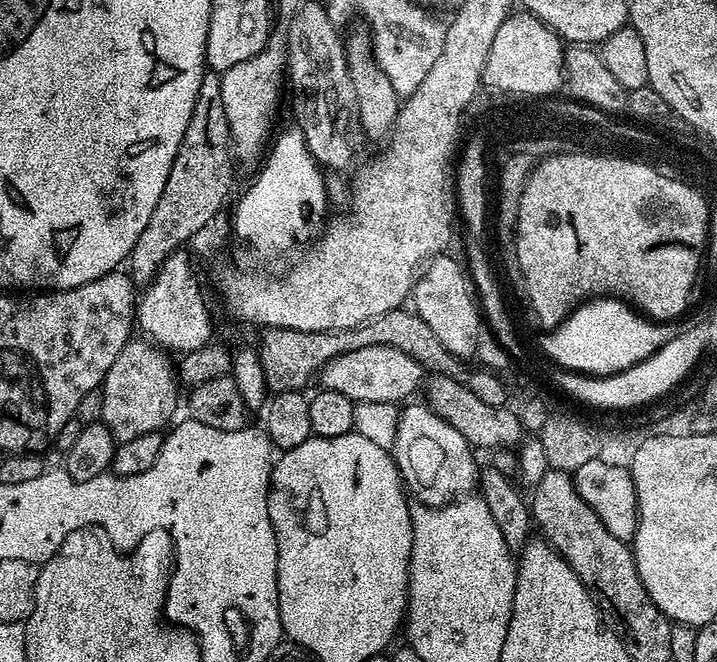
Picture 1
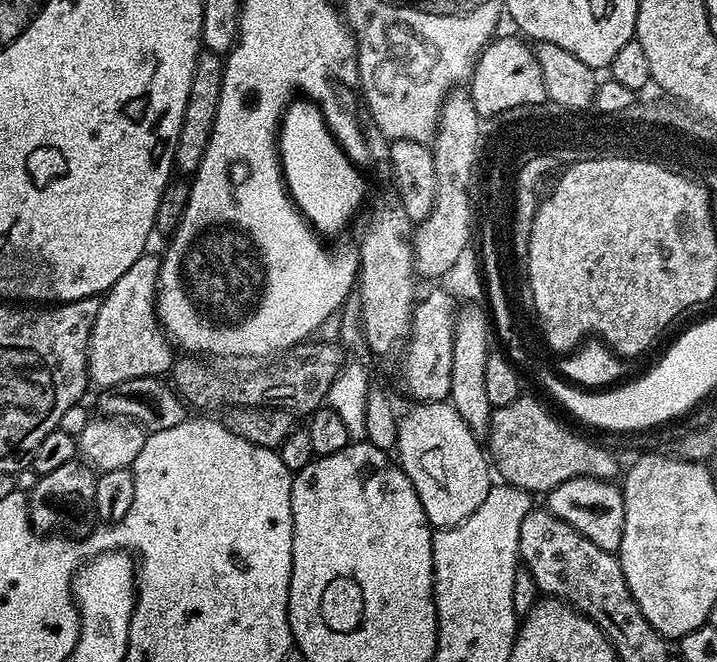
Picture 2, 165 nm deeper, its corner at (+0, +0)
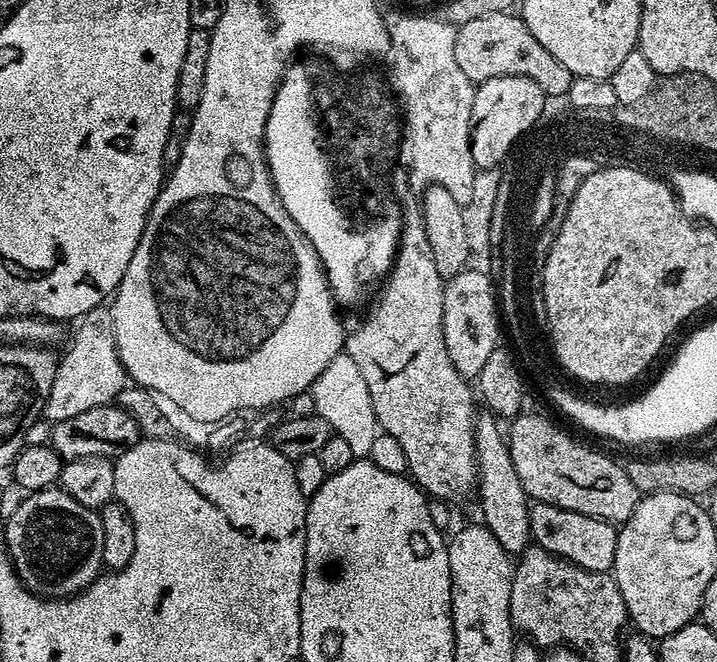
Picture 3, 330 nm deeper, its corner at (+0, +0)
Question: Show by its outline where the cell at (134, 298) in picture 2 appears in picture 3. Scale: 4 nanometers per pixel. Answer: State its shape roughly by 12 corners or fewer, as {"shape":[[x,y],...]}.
{"shape":[[107,307],[75,321],[44,416],[113,403],[125,374]]}

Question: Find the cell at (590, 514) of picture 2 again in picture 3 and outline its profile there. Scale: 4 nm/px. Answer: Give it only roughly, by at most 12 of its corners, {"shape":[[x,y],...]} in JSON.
{"shape":[[536,502],[535,547],[612,572],[617,525]]}

